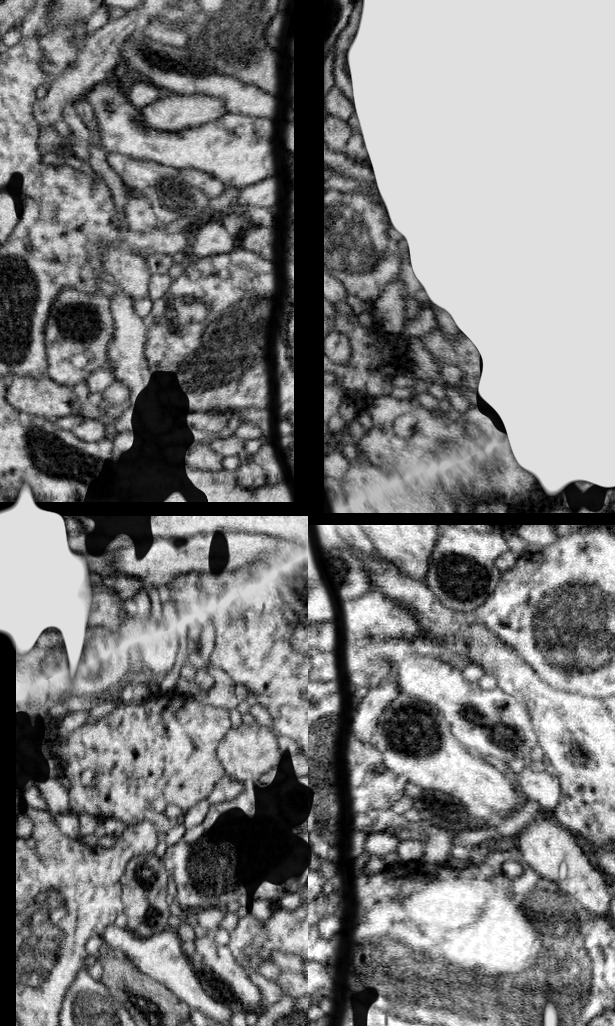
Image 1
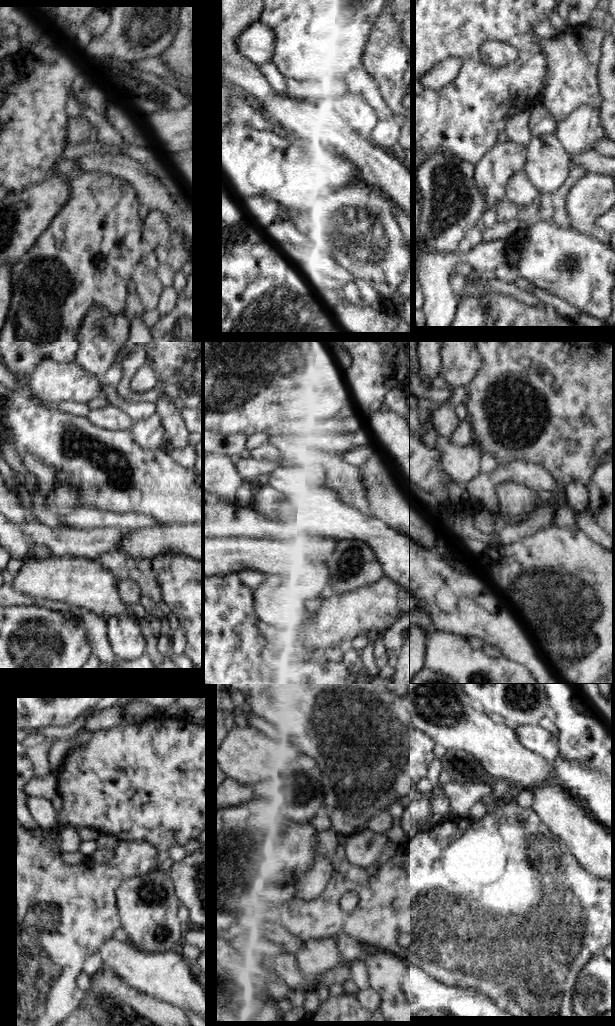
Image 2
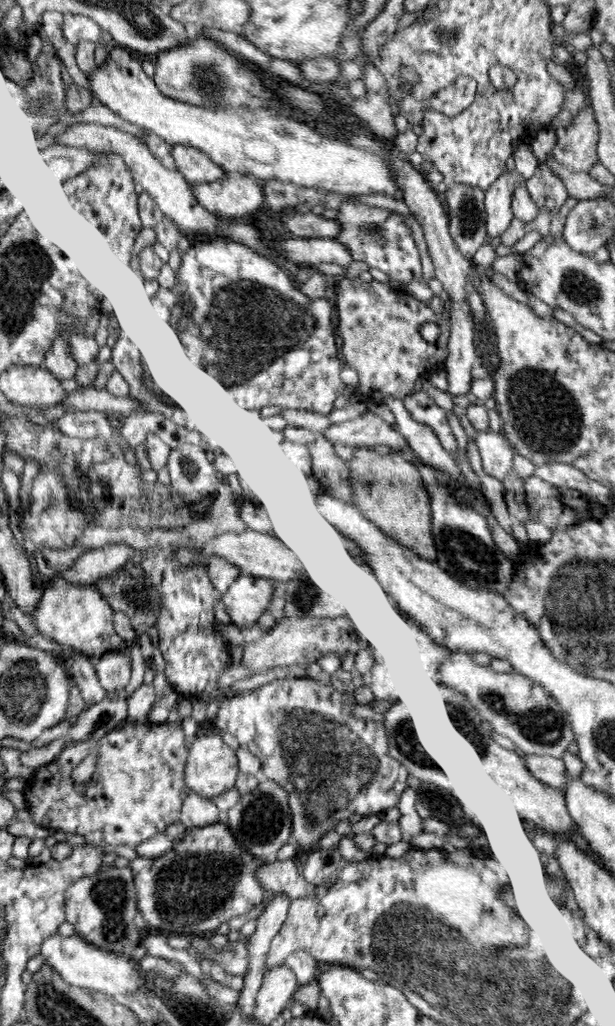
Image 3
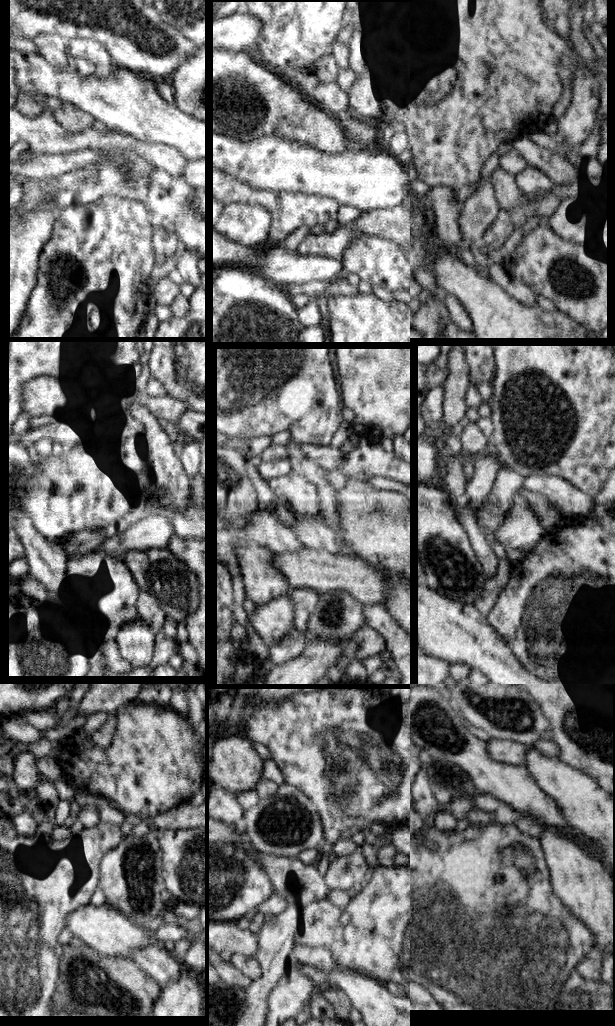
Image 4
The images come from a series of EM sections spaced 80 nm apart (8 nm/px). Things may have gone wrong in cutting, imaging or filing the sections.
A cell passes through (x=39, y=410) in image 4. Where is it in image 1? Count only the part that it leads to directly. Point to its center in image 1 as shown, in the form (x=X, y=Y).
(x=39, y=396)

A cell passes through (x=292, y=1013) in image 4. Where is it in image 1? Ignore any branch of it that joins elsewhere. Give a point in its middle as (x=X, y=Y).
(x=311, y=977)

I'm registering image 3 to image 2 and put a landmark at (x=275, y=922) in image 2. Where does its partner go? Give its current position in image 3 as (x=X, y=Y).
(x=243, y=958)

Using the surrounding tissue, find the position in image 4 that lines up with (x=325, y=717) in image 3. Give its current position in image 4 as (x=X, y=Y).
(x=346, y=723)

